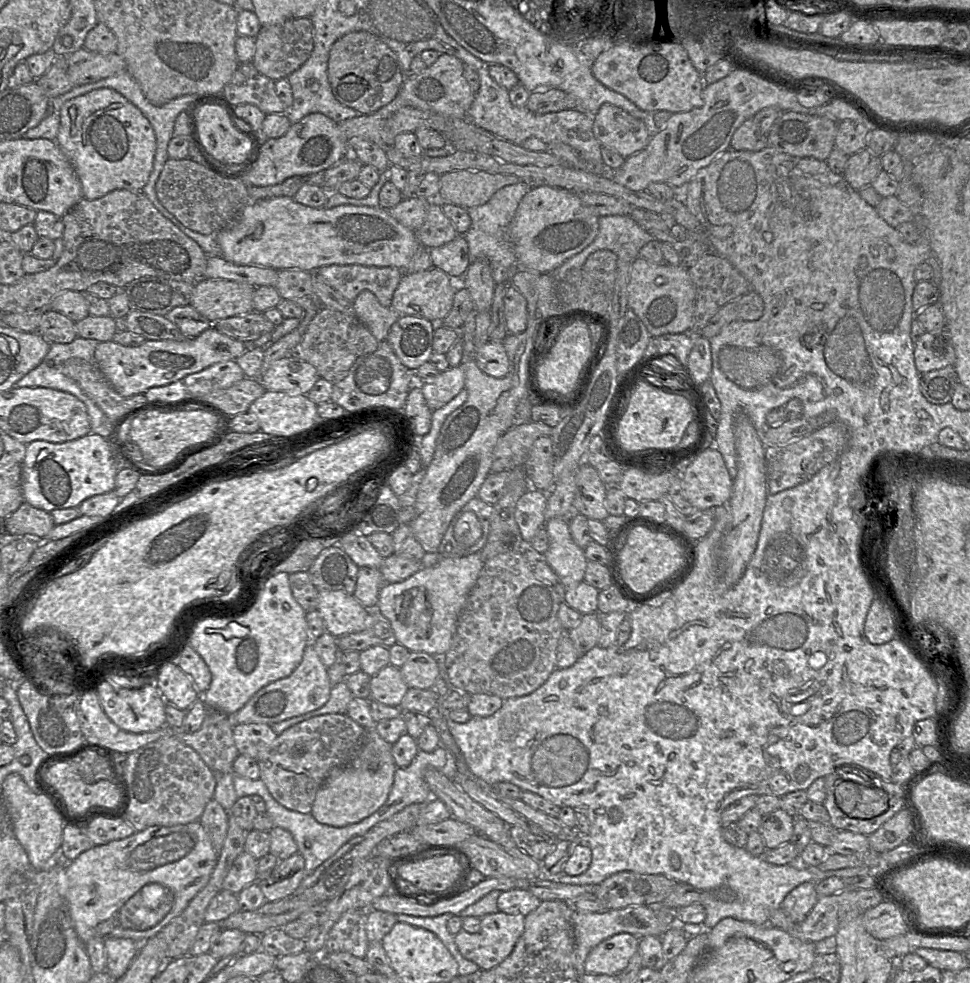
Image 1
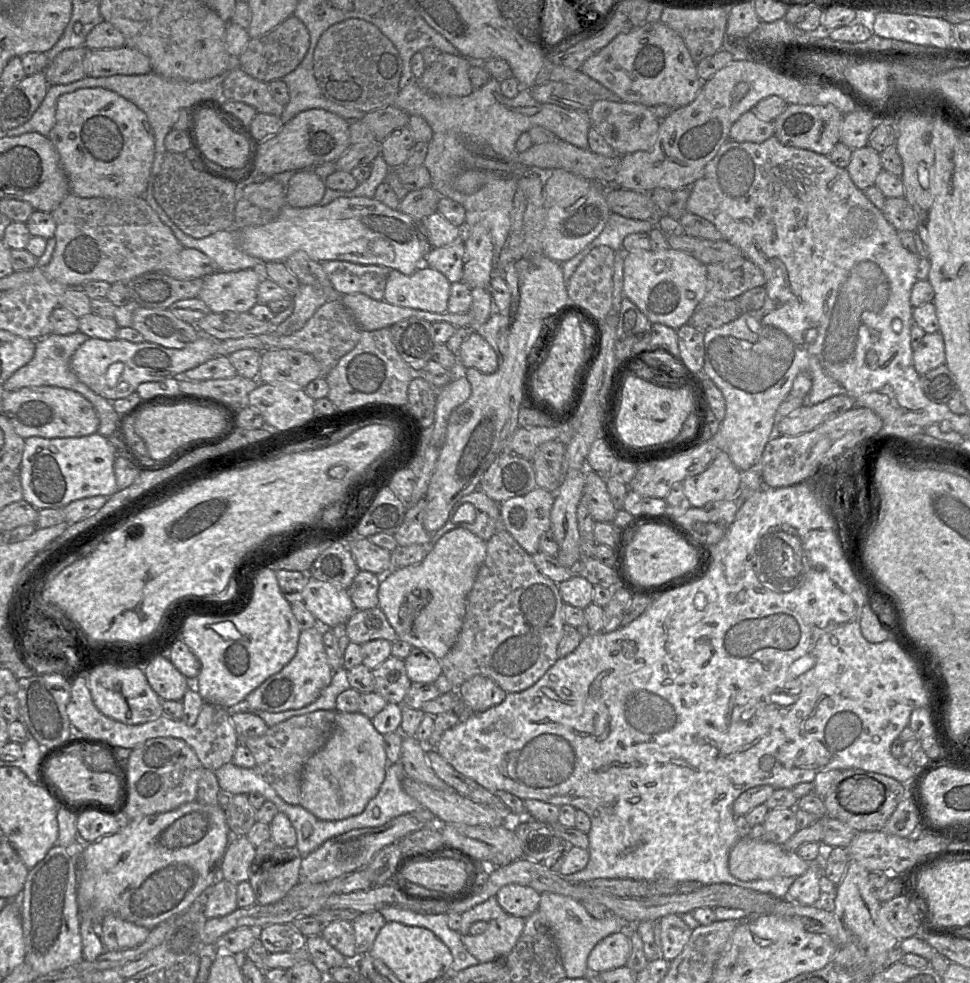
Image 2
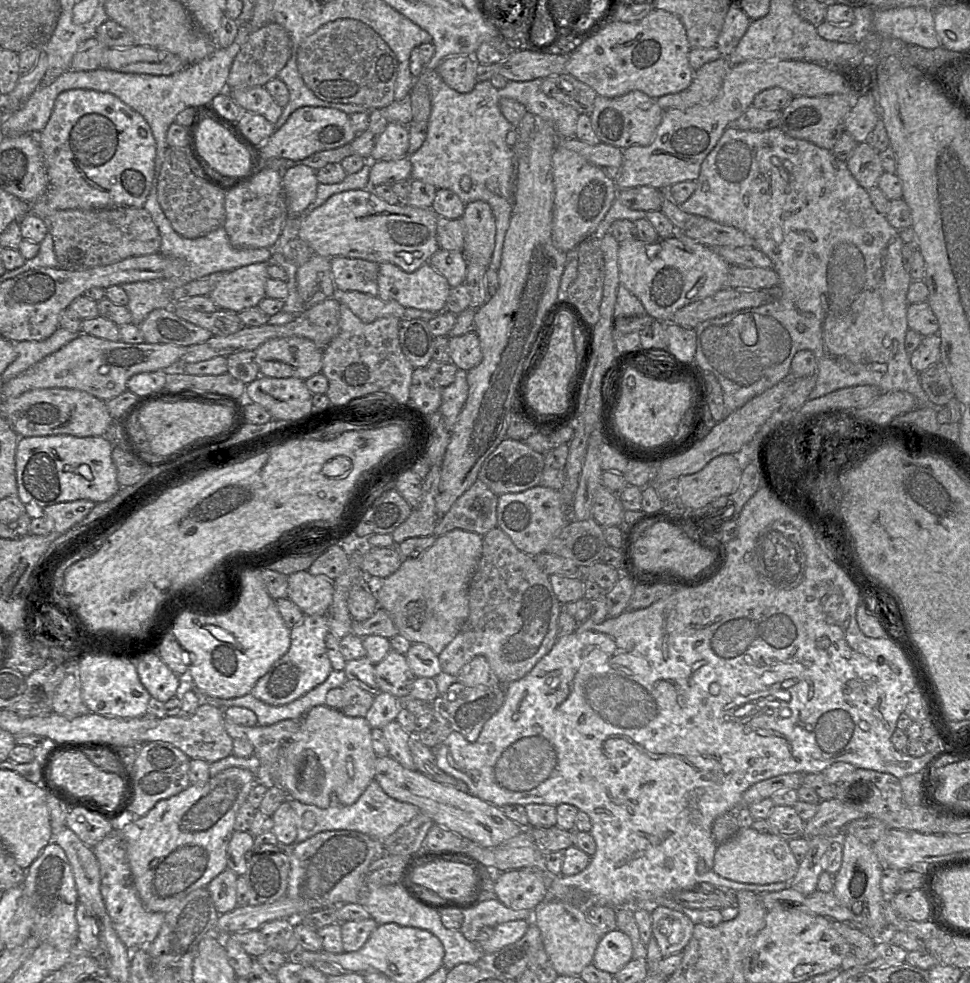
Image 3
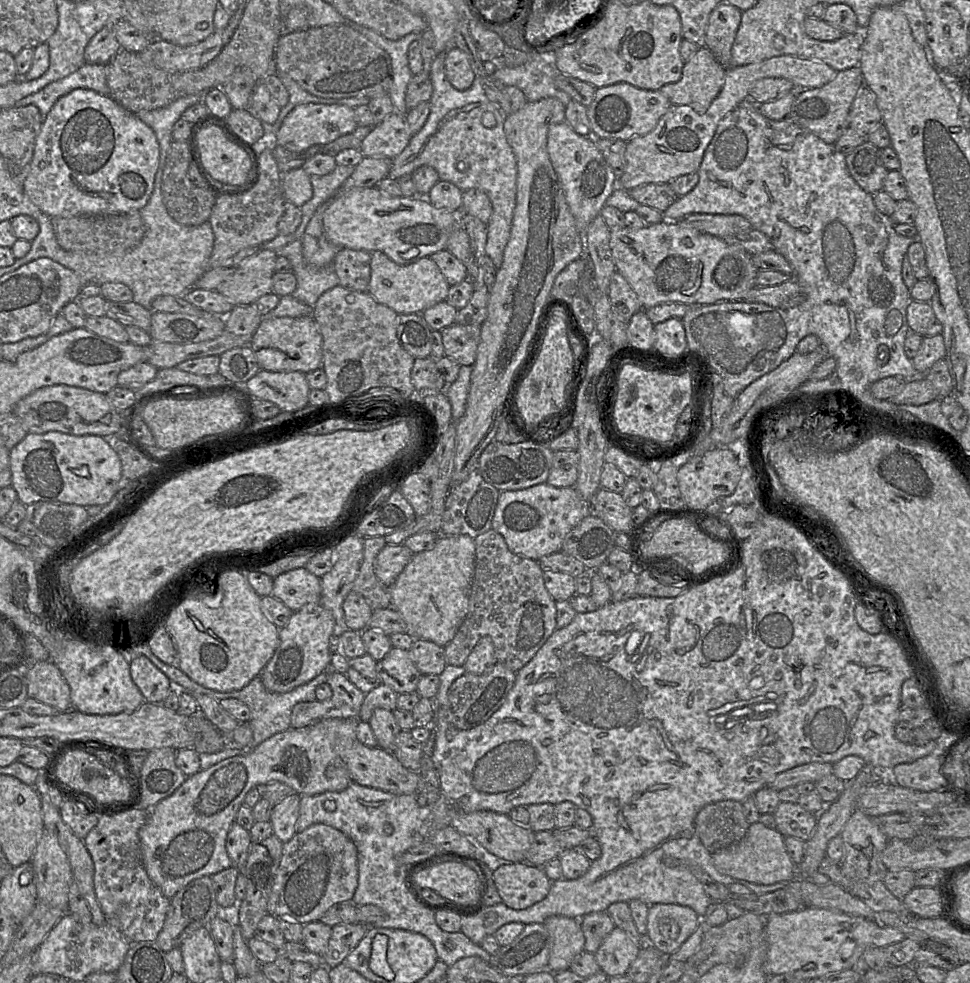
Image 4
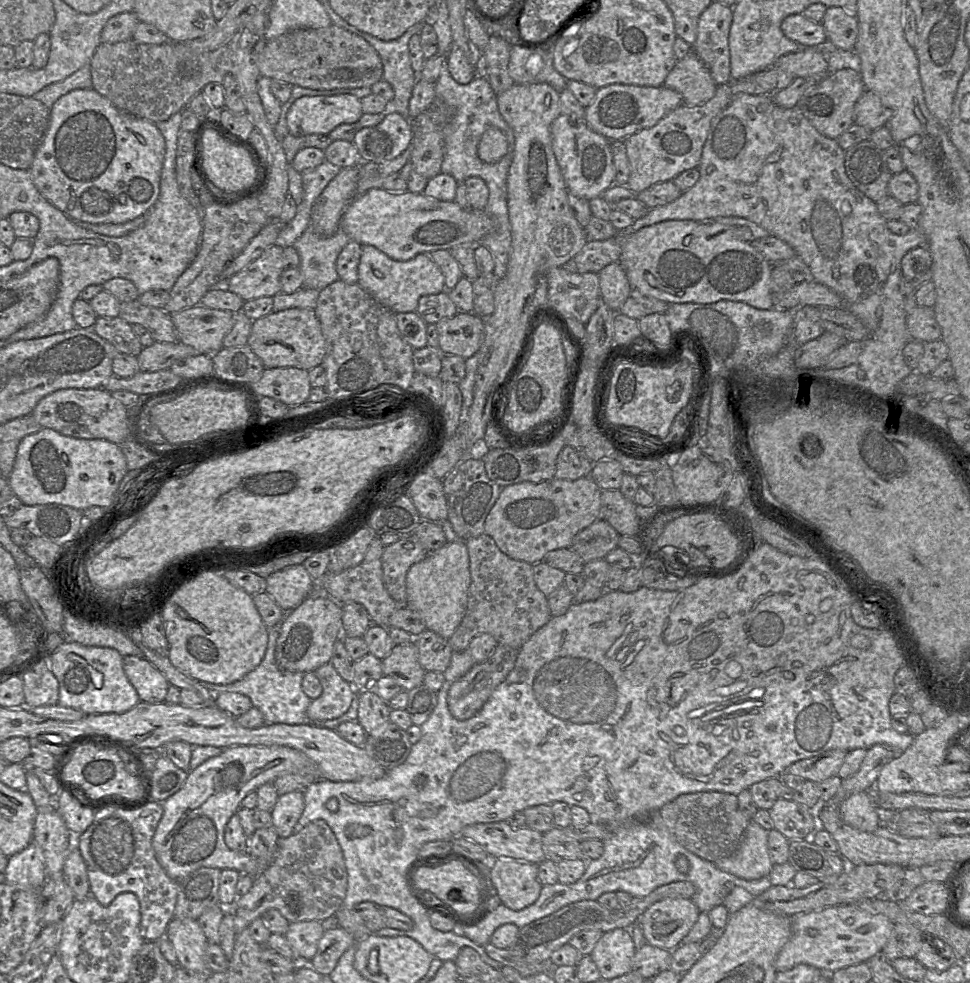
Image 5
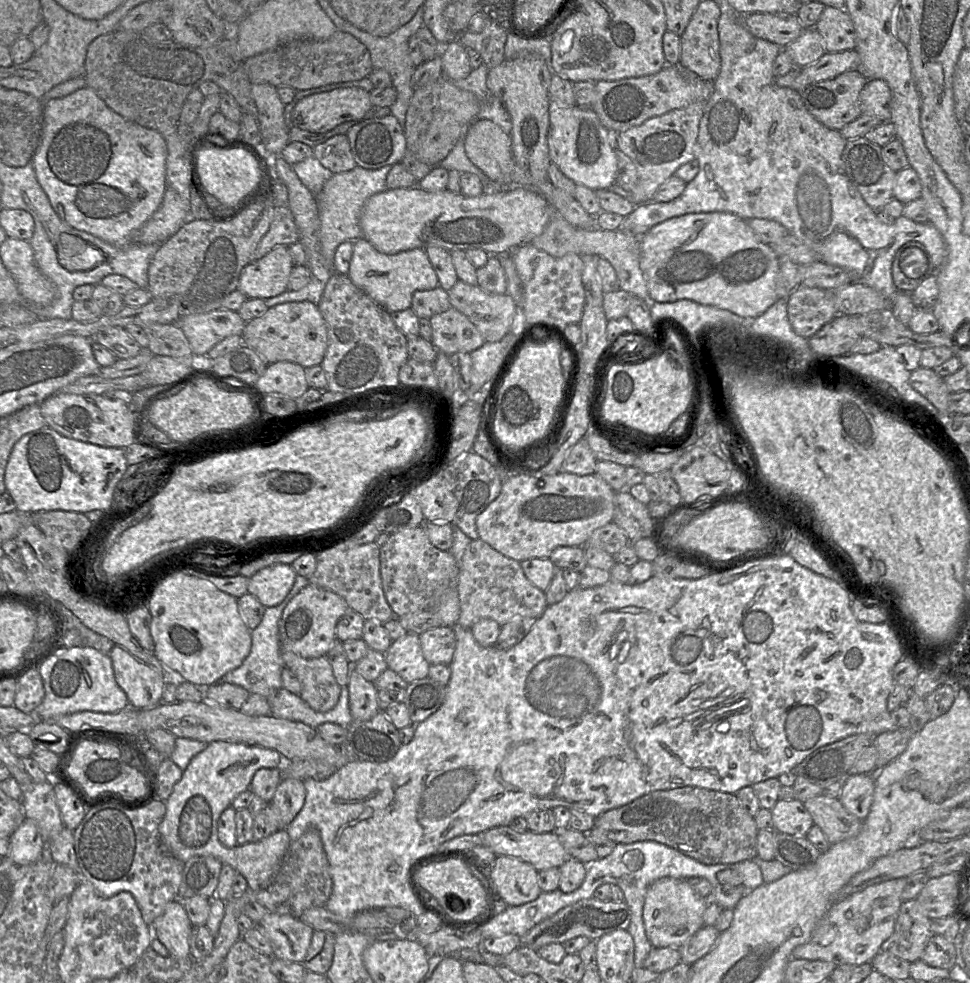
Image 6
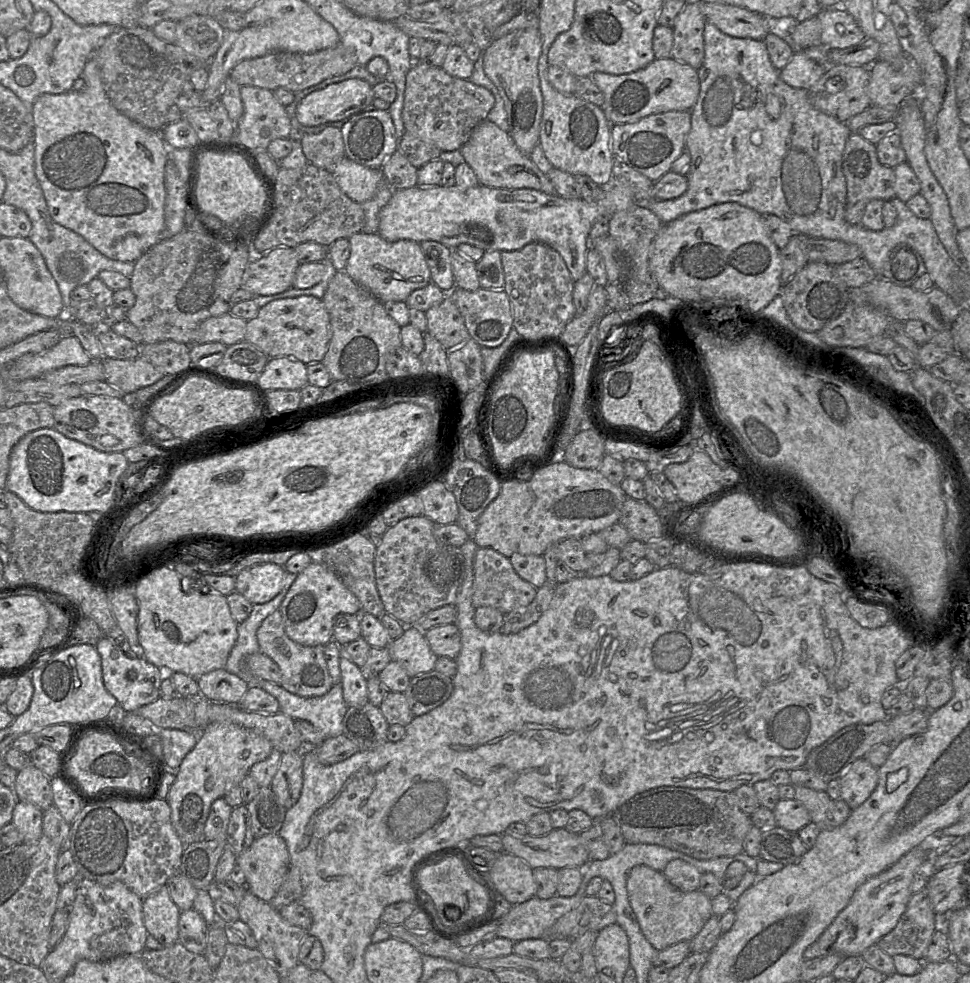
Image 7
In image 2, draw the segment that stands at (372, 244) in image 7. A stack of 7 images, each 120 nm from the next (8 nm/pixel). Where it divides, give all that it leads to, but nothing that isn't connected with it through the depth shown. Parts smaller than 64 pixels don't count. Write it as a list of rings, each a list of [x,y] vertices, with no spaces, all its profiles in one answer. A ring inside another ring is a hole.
[[[425,264],[411,275],[392,269],[387,278],[384,301],[399,307],[445,313],[450,290],[448,279]]]

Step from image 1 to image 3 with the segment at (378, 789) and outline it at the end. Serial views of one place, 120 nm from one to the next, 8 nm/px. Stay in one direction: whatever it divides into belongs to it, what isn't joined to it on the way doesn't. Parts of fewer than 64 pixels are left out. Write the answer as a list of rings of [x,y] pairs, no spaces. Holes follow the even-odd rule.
[[[327,705],[310,709],[301,726],[280,749],[278,785],[291,799],[325,809],[332,804],[354,804],[374,780],[377,754],[372,747],[372,727],[365,717],[346,716]]]

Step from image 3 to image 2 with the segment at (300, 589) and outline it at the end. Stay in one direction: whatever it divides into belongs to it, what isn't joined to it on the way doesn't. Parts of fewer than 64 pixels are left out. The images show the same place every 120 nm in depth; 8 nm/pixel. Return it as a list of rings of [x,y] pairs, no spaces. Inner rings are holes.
[[[314,577],[308,579],[303,590],[303,602],[324,629],[346,624],[356,610],[348,589]]]

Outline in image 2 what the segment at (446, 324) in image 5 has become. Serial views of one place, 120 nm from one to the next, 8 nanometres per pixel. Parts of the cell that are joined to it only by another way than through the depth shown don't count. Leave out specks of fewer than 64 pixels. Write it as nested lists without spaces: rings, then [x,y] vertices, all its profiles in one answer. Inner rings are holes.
[[[470,332],[461,344],[458,360],[466,368],[476,368],[485,373],[494,373],[498,368],[498,359],[491,345],[478,333]]]

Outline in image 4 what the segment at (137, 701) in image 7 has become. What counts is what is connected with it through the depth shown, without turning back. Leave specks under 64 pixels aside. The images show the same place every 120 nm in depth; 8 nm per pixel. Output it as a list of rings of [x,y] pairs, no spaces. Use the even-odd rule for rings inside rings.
[[[145,656],[131,661],[130,674],[147,702],[163,704],[173,690],[170,679]]]

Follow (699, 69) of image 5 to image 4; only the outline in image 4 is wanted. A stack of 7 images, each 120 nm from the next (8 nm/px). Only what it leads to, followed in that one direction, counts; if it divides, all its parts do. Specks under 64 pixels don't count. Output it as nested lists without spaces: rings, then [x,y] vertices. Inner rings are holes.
[[[707,47],[699,50],[684,63],[679,81],[662,86],[659,91],[673,105],[689,105],[703,113],[720,93],[725,82],[726,68]]]

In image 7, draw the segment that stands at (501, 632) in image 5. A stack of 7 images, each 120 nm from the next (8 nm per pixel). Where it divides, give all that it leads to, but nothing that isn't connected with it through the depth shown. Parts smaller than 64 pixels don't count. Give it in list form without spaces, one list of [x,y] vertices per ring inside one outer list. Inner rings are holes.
[[[478,548],[474,556],[473,567],[472,603],[474,608],[491,606],[507,614],[529,605],[536,596],[537,588],[517,574],[508,557],[492,548]]]

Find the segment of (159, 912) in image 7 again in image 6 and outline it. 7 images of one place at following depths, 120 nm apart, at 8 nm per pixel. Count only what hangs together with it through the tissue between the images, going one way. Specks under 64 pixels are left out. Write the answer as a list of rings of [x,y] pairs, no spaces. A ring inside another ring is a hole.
[[[179,901],[169,902],[150,927],[153,938],[166,947],[170,956],[190,957],[189,939],[193,925]]]

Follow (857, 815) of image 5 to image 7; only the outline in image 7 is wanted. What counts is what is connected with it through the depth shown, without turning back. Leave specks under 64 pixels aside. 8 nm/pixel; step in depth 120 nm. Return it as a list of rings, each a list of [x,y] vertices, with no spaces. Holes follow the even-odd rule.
[[[862,757],[851,764],[839,781],[841,799],[854,810],[875,790],[878,784],[878,768]]]

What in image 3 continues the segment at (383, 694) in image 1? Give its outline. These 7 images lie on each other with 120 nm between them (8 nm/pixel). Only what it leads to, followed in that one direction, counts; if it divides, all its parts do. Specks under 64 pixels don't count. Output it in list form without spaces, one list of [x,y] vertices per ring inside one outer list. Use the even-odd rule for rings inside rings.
[[[391,649],[386,657],[375,665],[375,679],[380,691],[391,693],[396,698],[405,698],[412,690],[416,676],[408,664],[406,655]]]

